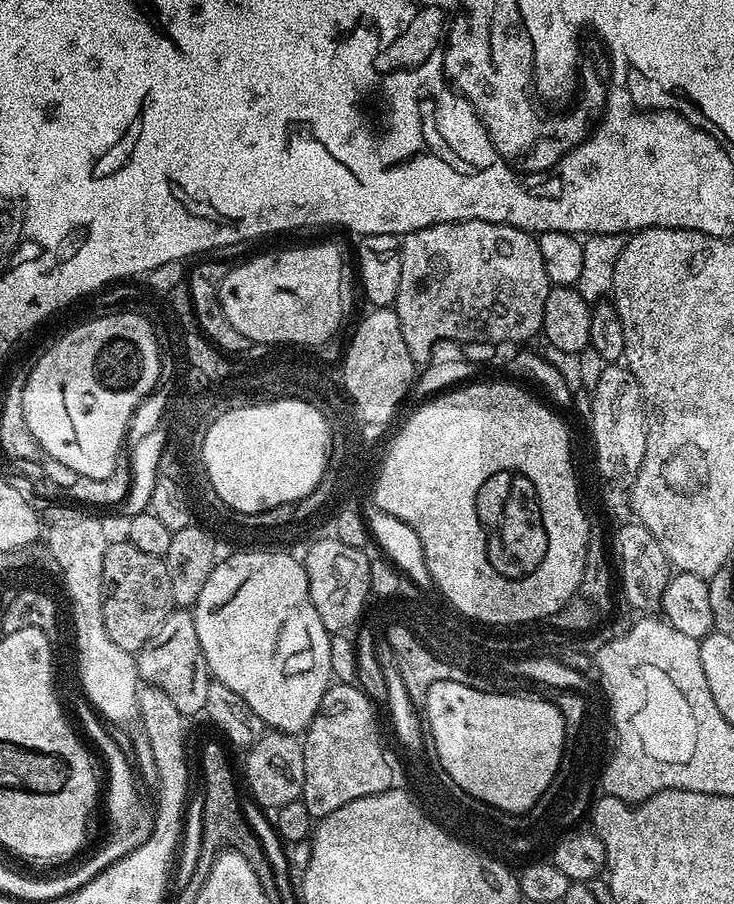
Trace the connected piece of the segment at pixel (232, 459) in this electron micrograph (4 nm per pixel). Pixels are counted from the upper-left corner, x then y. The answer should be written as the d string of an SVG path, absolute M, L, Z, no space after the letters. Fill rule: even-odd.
M273 400L269 405L264 405L262 408L248 408L248 412L231 412L230 415L224 416L224 420L220 420L220 424L216 424L216 428L208 428L206 430L202 455L203 471L207 481L211 484L213 490L216 491L218 498L226 506L240 512L264 512L269 508L280 507L283 504L296 504L315 491L328 465L332 435L329 432L326 418L324 416L316 416L316 412L312 412L312 409L304 408L304 404L279 404Z

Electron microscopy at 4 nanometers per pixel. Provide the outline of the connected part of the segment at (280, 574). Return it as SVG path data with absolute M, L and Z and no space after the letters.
M272 555L230 556L225 560L223 567L210 574L191 609L208 671L245 700L261 725L277 733L303 733L334 680L330 666L332 636L322 626L314 602L310 602L304 565L297 567L287 556Z

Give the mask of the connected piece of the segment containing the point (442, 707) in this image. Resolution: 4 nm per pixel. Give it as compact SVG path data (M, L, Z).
M434 682L430 686L430 694L426 694L426 702L423 711L428 712L426 716L426 728L432 731L432 744L436 747L436 756L438 764L444 768L446 774L453 780L455 787L461 793L468 793L481 800L490 809L500 809L504 812L513 814L524 814L535 806L536 800L548 788L548 785L557 779L557 772L560 766L560 760L564 752L564 720L562 714L556 708L551 699L535 700L531 694L509 694L497 690L485 690L484 688L473 688L470 685L462 685L460 682Z

